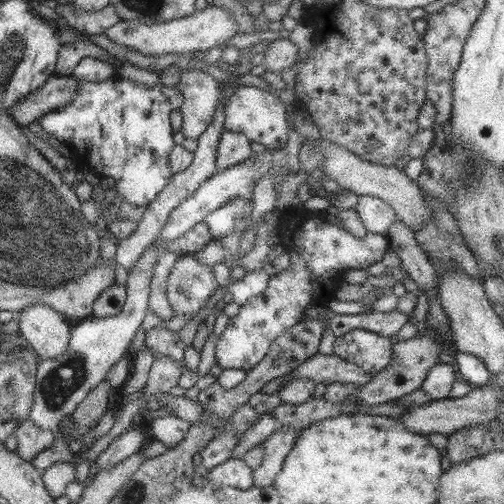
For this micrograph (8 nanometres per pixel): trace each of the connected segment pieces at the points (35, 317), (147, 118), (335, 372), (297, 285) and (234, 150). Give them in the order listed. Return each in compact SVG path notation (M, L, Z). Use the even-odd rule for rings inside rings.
M32 305L15 312L19 332L41 359L53 359L63 353L70 337L69 321L48 305Z
M111 76L104 82L86 82L86 80L77 80L76 92L74 92L74 96L72 96L72 100L67 102L66 106L62 106L62 108L58 108L58 110L52 110L50 114L44 114L42 118L40 118L40 126L46 131L46 133L50 135L55 135L60 141L66 142L68 148L70 148L72 154L74 154L74 162L79 165L81 161L83 161L86 165L92 166L92 168L96 168L94 172L98 174L98 178L113 178L114 179L114 190L120 193L120 196L130 204L134 204L134 206L147 206L152 201L154 201L162 189L170 183L171 177L174 175L171 171L171 166L169 165L169 152L172 150L172 147L175 145L174 143L174 130L172 130L170 114L172 114L173 110L180 110L180 106L182 106L182 101L184 97L182 97L182 93L177 89L169 88L162 83L154 86L154 88L146 88L143 84L139 84L137 82L133 82L129 79L119 78L117 76Z
M320 353L305 360L291 374L293 379L309 378L317 384L354 383L359 387L369 383L373 377L372 374L362 372L354 363L342 360L339 356Z
M292 216L292 218L286 220L286 226L288 224L292 226L292 230L297 228L302 232L299 236L292 236L288 231L285 235L281 235L281 243L285 252L288 252L291 257L291 265L288 269L277 273L276 276L272 276L270 278L270 289L250 298L246 304L239 308L238 314L229 320L228 327L224 330L215 346L217 364L222 369L231 368L249 371L254 368L268 354L272 342L298 323L305 315L307 308L310 306L322 306L322 304L332 300L334 290L336 290L338 271L349 269L366 271L375 262L380 262L384 258L386 250L389 249L390 240L386 237L386 234L369 232L364 238L356 238L340 224L332 225L319 217L312 217L298 227L298 218Z
M227 131L220 134L215 150L215 166L217 170L236 166L239 162L248 160L254 152L250 149L251 140L242 134L233 134Z

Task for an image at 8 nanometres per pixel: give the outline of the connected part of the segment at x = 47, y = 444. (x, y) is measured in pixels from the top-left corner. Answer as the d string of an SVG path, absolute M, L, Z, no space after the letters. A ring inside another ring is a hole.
M27 419L16 430L14 436L16 436L18 442L16 452L21 455L23 459L30 462L40 452L45 451L53 445L58 433L41 429Z

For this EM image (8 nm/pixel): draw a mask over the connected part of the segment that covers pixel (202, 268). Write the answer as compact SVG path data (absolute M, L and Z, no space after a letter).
M195 252L179 257L168 280L167 297L176 314L197 314L219 287L212 266L199 263Z

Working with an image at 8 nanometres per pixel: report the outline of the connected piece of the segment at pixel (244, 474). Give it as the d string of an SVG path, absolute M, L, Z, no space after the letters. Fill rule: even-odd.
M230 458L207 473L208 485L219 489L221 486L233 486L246 490L254 486L253 469L243 460Z

